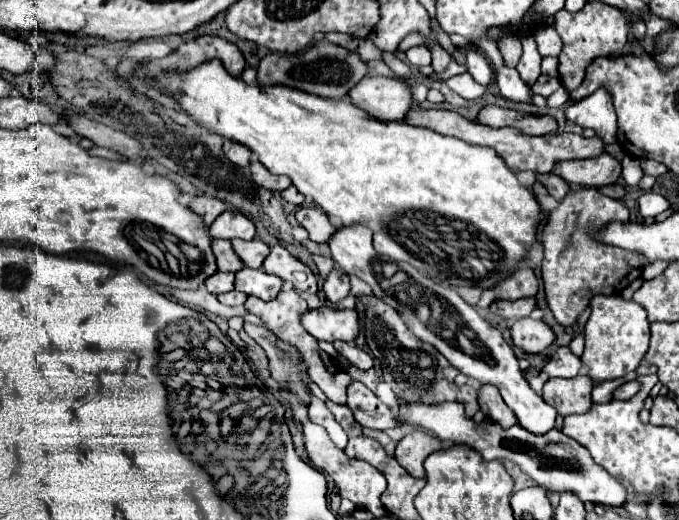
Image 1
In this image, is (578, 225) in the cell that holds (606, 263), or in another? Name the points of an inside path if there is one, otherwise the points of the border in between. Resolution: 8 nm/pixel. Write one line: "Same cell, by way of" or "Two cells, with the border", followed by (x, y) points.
Same cell, by way of (599, 263)

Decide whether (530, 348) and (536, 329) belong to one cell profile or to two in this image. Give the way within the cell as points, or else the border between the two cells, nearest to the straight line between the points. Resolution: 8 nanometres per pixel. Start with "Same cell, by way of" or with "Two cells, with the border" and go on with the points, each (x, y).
Same cell, by way of (544, 341)

